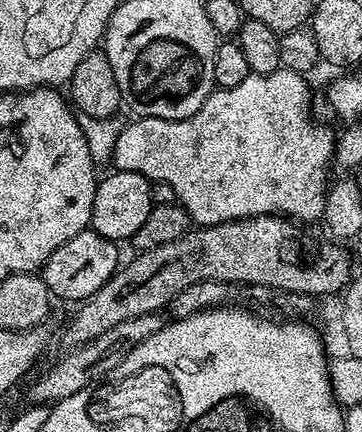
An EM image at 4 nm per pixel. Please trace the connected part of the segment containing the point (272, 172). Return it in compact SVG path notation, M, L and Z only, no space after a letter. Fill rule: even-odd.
M281 68L271 73L251 73L244 83L236 87L227 89L215 88L210 94L210 98L202 104L200 111L196 111L188 119L179 121L169 121L168 119L156 119L155 117L138 117L134 122L123 124L120 135L116 139L112 165L115 170L123 169L144 175L147 181L153 183L163 181L172 187L177 204L181 205L189 215L191 222L195 226L219 225L225 221L239 221L245 217L264 217L267 215L281 215L295 223L302 221L317 222L322 216L326 206L326 190L328 180L326 176L332 173L332 158L334 155L335 134L329 133L322 125L314 122L314 117L310 114L310 89L306 86L307 78L296 71L288 71Z

